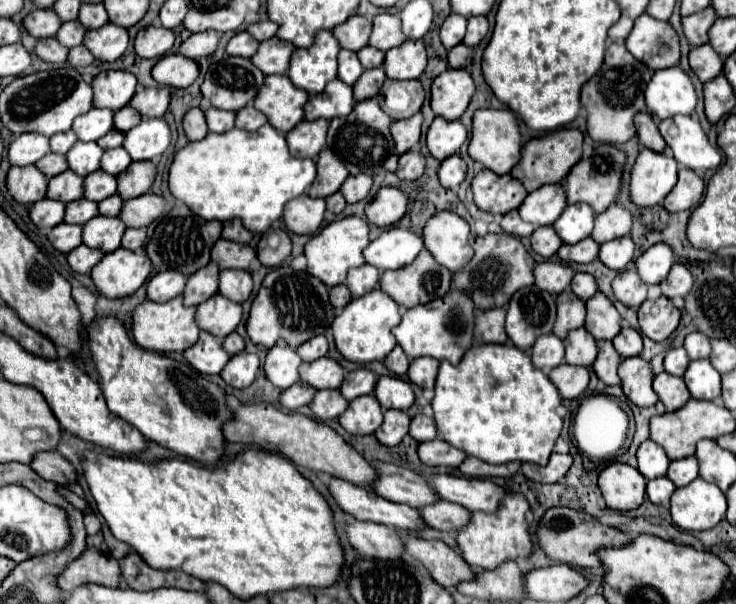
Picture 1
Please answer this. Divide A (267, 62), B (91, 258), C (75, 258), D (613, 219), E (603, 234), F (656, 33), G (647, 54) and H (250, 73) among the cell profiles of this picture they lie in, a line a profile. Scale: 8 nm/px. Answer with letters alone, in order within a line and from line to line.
A
B C
D E
F G
H

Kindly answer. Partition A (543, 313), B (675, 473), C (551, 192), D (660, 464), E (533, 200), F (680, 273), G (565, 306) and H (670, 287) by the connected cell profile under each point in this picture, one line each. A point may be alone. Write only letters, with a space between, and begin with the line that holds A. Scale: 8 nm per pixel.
A
B
C E
D
F H
G

